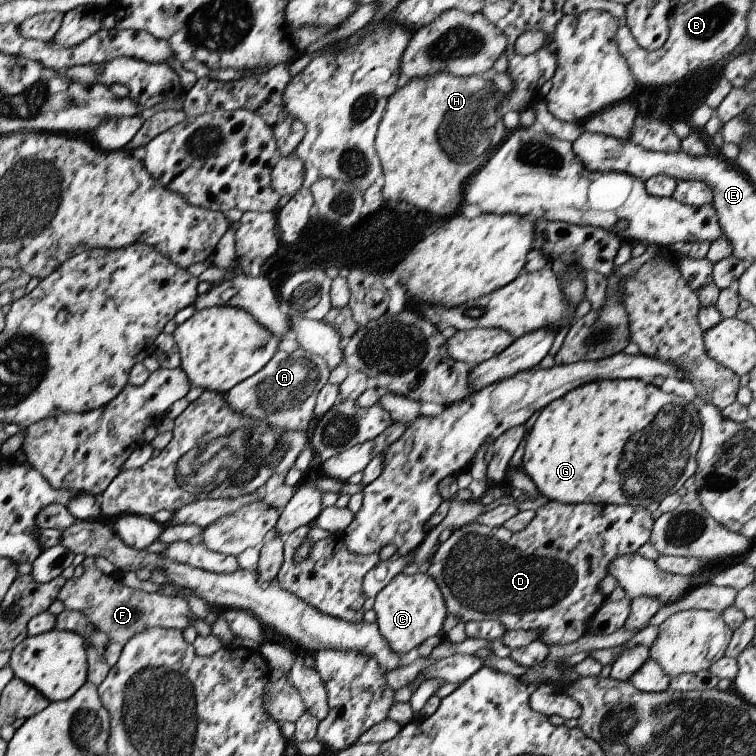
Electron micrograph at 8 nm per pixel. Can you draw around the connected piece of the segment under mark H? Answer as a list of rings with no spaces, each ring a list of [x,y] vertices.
[[[438,72],[428,78],[401,82],[388,100],[375,140],[384,177],[382,194],[388,204],[404,200],[412,204],[416,212],[428,210],[444,218],[459,213],[464,202],[462,190],[466,186],[466,178],[492,158],[508,134],[503,123],[505,113],[501,110],[505,94],[492,82],[492,73],[458,78],[448,72]]]

